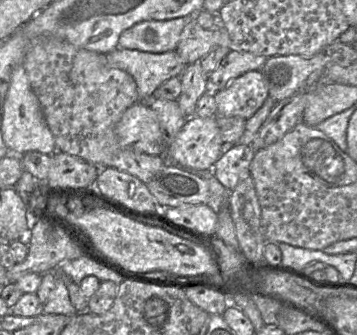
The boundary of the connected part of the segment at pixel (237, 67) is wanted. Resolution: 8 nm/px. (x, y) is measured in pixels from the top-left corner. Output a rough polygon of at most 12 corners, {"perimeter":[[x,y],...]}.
{"perimeter":[[234,48],[208,75],[216,93],[240,75],[261,70],[267,57]]}

